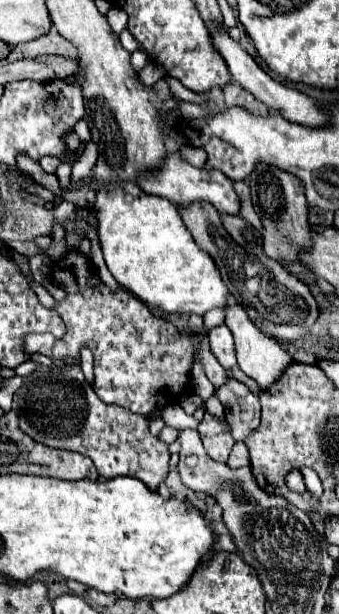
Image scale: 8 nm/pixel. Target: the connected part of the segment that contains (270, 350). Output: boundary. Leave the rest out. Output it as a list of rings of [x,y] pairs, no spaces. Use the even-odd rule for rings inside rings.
[[[231,304],[227,306],[227,316],[225,316],[225,324],[233,330],[235,334],[235,350],[237,350],[237,364],[239,368],[253,380],[257,380],[257,384],[263,386],[271,386],[271,382],[275,382],[275,378],[279,378],[279,374],[283,374],[283,370],[287,366],[291,366],[293,356],[279,344],[275,342],[271,336],[267,336],[265,332],[261,332],[247,316],[247,312],[243,310],[241,304]]]

